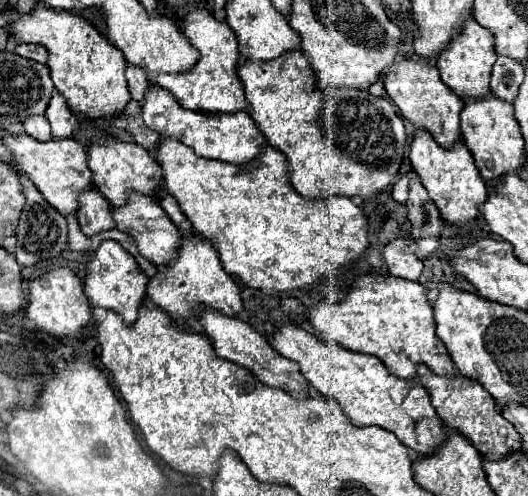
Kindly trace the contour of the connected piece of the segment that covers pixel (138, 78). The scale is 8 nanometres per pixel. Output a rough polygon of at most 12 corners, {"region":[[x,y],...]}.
{"region":[[127,66],[131,98],[143,104],[151,76],[145,70]]}

